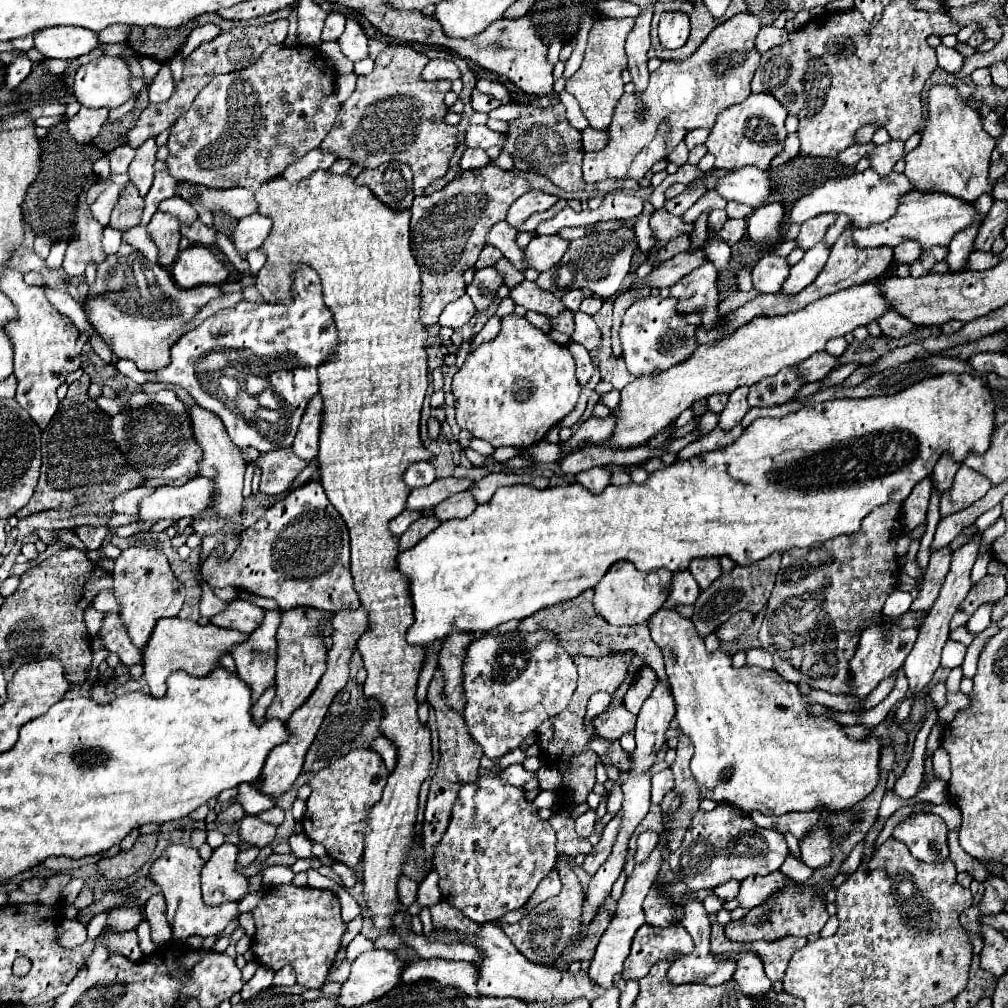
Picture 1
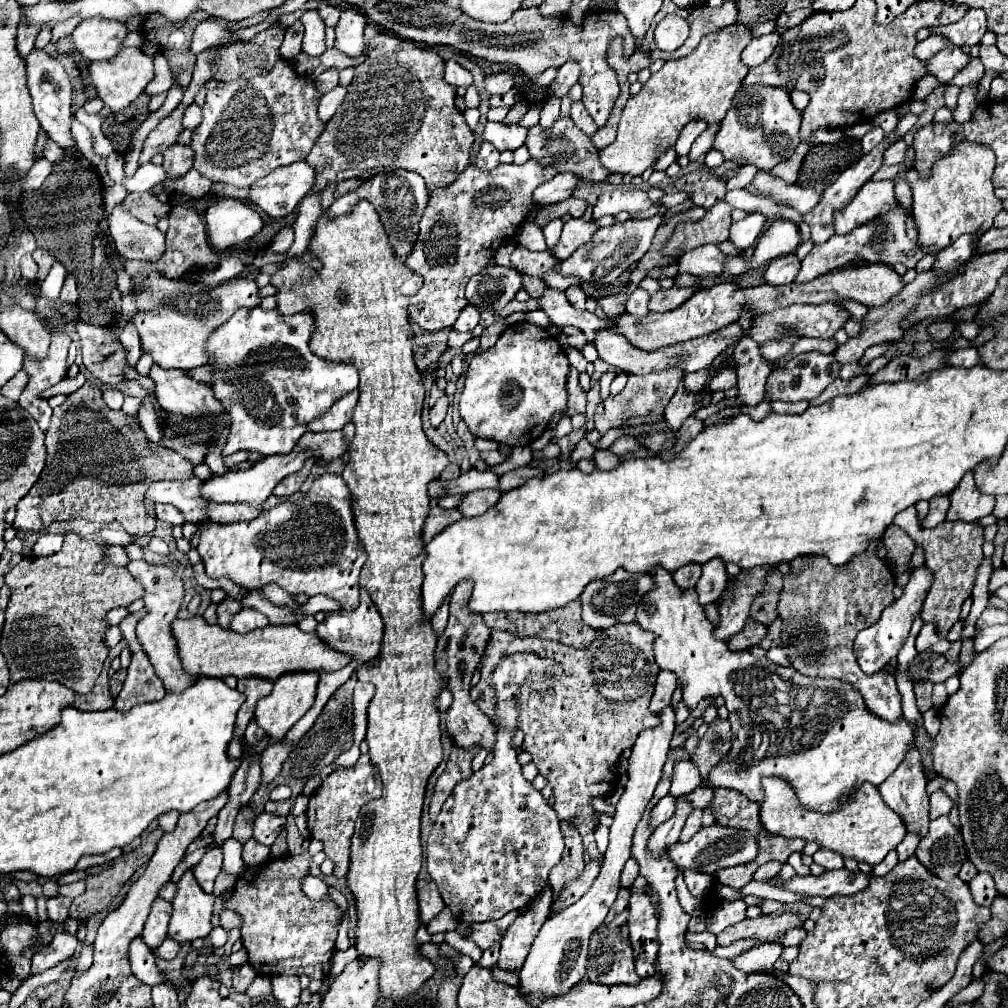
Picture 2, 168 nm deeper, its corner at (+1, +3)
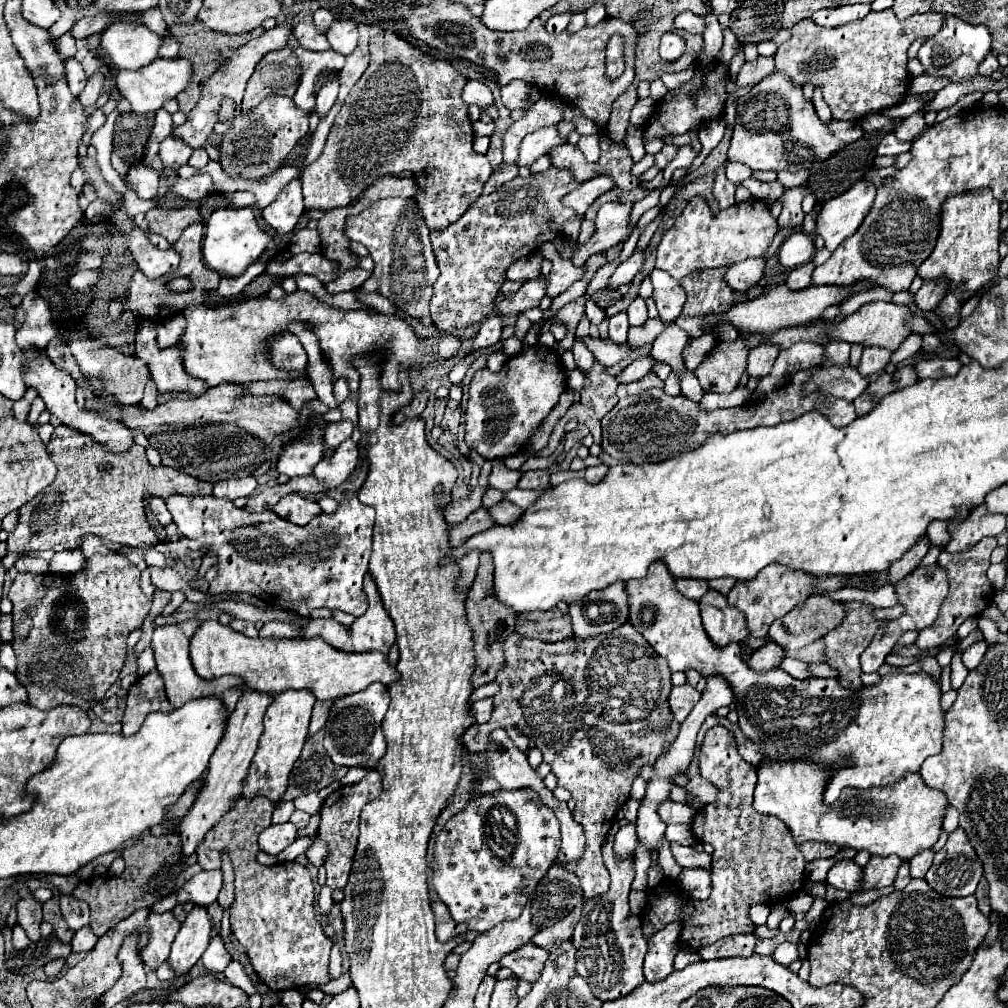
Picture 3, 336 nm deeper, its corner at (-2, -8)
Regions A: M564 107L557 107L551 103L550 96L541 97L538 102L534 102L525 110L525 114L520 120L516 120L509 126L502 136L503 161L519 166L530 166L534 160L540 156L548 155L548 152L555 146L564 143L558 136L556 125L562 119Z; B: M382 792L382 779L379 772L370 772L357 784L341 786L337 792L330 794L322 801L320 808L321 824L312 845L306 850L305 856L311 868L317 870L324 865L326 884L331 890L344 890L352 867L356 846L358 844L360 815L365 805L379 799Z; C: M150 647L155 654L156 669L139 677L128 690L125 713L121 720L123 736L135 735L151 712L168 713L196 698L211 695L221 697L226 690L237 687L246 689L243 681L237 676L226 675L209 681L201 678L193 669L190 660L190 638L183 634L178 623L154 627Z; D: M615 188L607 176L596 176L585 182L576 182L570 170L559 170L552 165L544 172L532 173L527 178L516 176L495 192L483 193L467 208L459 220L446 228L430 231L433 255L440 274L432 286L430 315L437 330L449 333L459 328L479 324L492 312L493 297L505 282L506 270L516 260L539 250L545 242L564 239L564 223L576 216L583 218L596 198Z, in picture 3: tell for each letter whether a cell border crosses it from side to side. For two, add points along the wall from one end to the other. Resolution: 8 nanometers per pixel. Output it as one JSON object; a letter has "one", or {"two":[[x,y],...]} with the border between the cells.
{"A":{"two":[[555,125],[540,127],[527,133],[518,143],[515,163]]},"B":{"two":[[316,836],[327,850],[323,861],[324,864]]},"C":{"two":[[156,669],[163,680],[166,698],[175,707]]},"D":{"two":[[579,185],[568,191],[559,200],[576,215]]}}

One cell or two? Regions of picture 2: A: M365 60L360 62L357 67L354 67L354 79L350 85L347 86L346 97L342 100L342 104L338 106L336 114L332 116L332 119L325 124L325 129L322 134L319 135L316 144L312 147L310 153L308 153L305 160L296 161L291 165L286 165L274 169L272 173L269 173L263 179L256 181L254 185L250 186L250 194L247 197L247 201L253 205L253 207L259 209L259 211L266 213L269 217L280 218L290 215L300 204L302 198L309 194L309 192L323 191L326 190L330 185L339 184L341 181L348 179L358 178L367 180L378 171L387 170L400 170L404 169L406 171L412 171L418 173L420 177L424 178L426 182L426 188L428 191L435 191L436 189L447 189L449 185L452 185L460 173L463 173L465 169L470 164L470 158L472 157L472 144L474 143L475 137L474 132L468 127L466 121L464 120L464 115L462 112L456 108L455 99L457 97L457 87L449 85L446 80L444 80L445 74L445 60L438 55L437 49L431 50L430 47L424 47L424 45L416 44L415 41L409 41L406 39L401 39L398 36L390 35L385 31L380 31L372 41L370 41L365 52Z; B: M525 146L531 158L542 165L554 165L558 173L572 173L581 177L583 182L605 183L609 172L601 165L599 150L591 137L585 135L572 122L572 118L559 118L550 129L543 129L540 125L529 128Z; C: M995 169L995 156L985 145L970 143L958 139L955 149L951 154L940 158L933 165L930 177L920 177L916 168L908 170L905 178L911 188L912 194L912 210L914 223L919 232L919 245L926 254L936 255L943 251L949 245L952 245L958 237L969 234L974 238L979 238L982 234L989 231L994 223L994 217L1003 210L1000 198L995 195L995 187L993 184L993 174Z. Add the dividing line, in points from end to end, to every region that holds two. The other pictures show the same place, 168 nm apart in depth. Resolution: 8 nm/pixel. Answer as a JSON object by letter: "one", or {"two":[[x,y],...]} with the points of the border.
{"A":{"two":[[305,159],[315,173],[310,188],[311,191]]},"B":"one","C":"one"}

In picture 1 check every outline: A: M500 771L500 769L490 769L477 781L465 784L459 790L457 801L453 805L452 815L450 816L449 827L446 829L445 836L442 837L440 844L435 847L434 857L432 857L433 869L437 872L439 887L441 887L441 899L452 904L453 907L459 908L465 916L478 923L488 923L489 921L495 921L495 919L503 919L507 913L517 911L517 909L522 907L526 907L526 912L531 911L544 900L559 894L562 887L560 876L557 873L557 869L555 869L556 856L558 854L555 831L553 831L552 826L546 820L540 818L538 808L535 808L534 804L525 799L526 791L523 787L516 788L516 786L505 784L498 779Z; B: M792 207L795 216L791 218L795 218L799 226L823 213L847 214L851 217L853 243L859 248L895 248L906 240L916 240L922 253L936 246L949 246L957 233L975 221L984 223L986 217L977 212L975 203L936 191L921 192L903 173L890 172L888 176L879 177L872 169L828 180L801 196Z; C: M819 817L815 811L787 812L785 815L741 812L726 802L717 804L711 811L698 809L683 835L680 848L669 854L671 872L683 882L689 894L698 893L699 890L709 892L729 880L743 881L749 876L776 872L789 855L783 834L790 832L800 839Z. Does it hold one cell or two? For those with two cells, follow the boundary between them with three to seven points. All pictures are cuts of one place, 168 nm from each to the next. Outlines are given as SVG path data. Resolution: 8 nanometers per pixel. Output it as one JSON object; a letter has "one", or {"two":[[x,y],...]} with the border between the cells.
{"A":{"two":[[554,868],[536,885],[524,906]]},"B":{"two":[[917,191],[906,193],[900,199],[896,212],[883,221],[866,227],[852,227]]},"C":{"two":[[749,813],[750,818],[758,826],[773,828],[782,834]]}}

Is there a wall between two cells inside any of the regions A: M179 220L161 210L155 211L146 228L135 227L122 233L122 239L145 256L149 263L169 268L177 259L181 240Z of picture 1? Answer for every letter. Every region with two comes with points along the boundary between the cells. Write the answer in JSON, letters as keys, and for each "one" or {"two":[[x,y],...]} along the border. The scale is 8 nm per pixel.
{"A":{"two":[[146,228],[148,236],[157,248],[158,262]]}}

